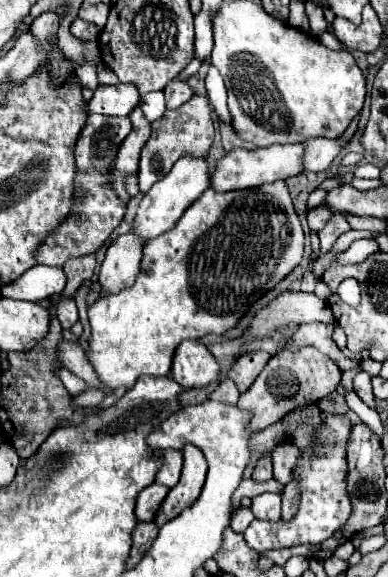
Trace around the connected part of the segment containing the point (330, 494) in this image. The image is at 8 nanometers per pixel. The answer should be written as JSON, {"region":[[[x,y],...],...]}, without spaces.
{"region":[[[332,413],[324,415],[322,427],[316,431],[318,439],[322,445],[330,445],[324,449],[324,453],[314,455],[314,447],[308,447],[302,451],[298,465],[294,469],[294,477],[300,477],[300,509],[296,517],[288,523],[276,521],[276,523],[262,523],[254,519],[248,529],[244,531],[246,543],[258,551],[270,551],[270,549],[284,549],[284,547],[294,547],[302,543],[322,543],[326,541],[336,529],[340,529],[348,517],[350,517],[350,499],[346,493],[346,451],[344,443],[348,441],[350,435],[350,423],[346,417],[338,417]]]}

